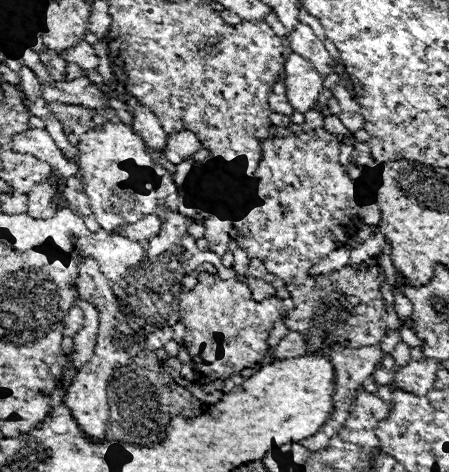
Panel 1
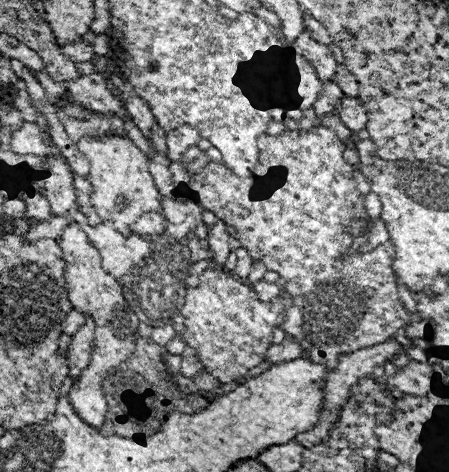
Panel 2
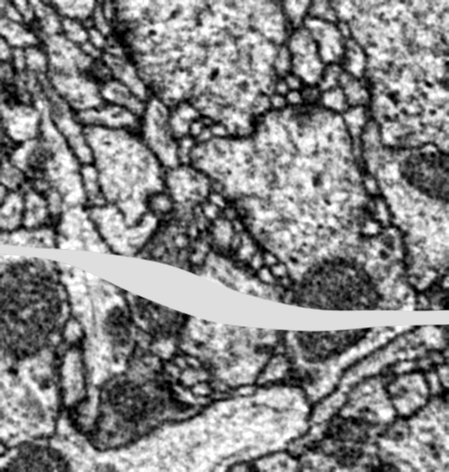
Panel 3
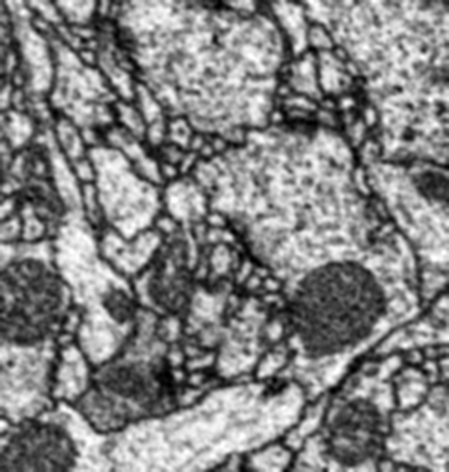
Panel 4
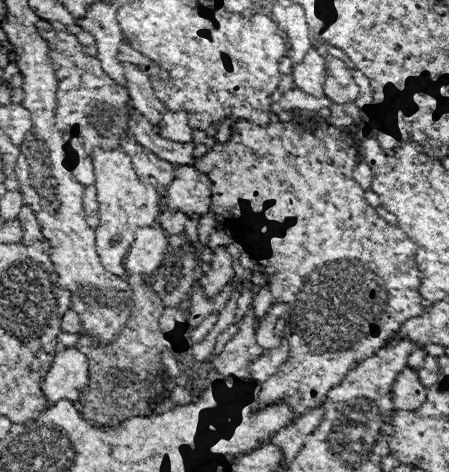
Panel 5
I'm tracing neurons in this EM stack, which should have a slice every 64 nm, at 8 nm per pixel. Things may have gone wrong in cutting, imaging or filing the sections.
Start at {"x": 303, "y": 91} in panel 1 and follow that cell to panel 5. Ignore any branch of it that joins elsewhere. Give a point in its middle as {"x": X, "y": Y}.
{"x": 308, "y": 76}

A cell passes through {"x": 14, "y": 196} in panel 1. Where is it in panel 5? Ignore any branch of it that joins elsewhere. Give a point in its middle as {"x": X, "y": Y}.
{"x": 10, "y": 232}

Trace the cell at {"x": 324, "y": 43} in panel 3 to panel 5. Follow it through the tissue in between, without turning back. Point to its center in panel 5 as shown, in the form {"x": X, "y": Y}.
{"x": 339, "y": 86}

